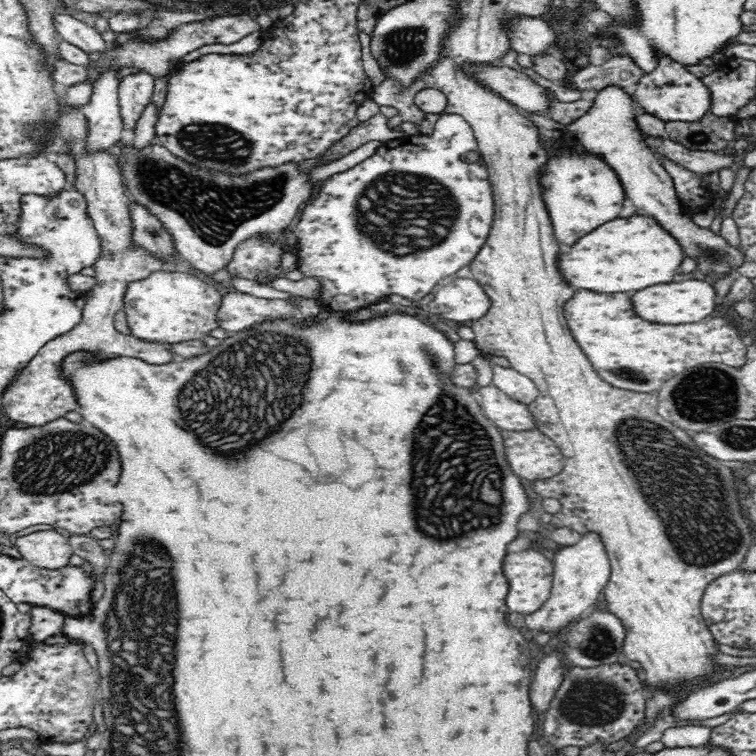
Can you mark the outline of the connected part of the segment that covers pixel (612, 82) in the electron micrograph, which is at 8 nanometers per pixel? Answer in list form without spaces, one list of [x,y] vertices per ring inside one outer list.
[[[612,56],[602,66],[588,65],[576,72],[566,87],[580,92],[594,90],[598,93],[610,86],[618,86],[620,89],[628,88],[640,82],[643,76],[643,70],[640,70],[628,56]]]

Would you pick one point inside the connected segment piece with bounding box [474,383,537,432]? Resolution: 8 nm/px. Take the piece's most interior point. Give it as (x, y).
(506, 413)

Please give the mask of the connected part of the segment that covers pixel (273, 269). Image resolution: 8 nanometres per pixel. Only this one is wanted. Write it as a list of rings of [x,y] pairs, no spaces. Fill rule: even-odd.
[[[265,233],[265,236],[269,239],[254,235],[242,241],[234,249],[233,259],[225,269],[233,276],[262,284],[277,278],[286,246],[283,246],[283,237],[278,233]]]

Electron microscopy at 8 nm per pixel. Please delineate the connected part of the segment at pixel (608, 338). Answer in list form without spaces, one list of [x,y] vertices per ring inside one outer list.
[[[582,290],[566,301],[563,310],[575,341],[594,370],[613,387],[655,393],[664,382],[686,369],[713,363],[736,368],[746,362],[747,346],[732,317],[713,317],[684,326],[654,324],[638,318],[630,296],[632,294],[590,294]]]

